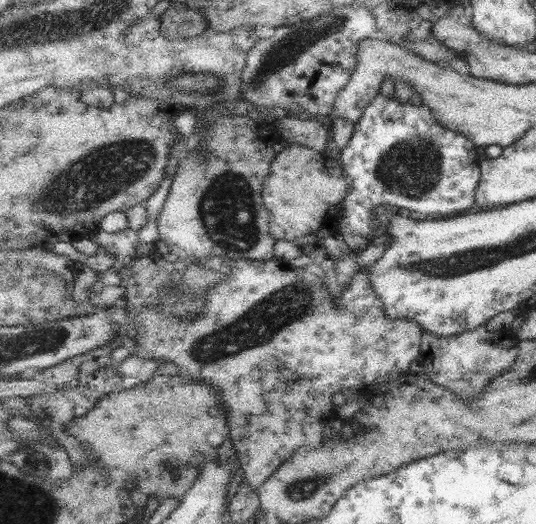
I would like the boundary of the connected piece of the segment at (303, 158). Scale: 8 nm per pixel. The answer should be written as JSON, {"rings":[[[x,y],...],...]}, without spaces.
{"rings":[[[299,143],[289,144],[278,153],[272,163],[271,175],[263,183],[264,203],[272,214],[270,229],[274,237],[276,240],[290,241],[301,248],[307,243],[314,242],[318,245],[329,234],[339,234],[340,209],[350,191],[348,175],[338,158],[330,158],[321,151]]]}

